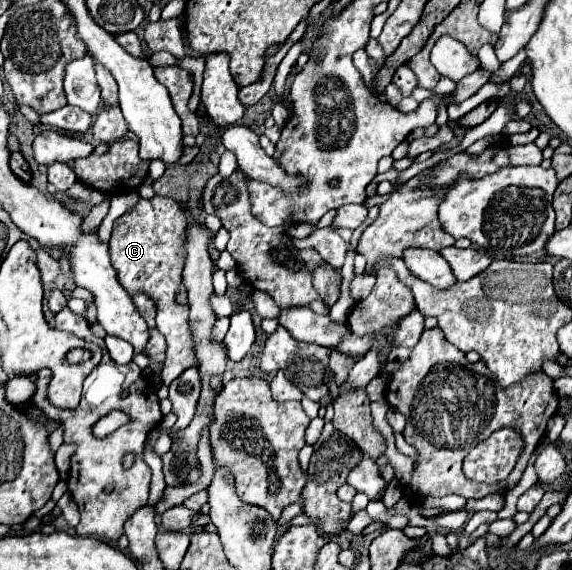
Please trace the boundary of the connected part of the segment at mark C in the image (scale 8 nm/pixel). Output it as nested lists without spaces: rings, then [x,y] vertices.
[[[155,195],[151,199],[139,197],[139,203],[133,211],[125,213],[116,220],[111,239],[109,239],[109,251],[113,255],[111,263],[117,271],[119,283],[131,293],[131,297],[145,293],[149,295],[157,305],[157,329],[167,341],[165,361],[161,369],[163,383],[169,385],[175,377],[179,377],[185,367],[197,365],[197,359],[193,357],[193,341],[189,341],[189,307],[177,303],[177,289],[181,285],[181,269],[183,269],[183,247],[181,247],[181,235],[185,231],[185,215],[181,213],[181,207],[171,197]]]

